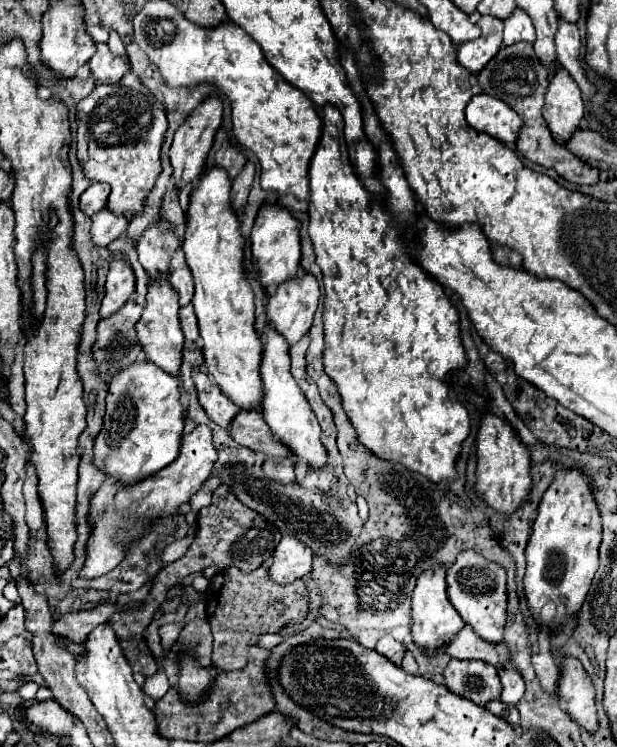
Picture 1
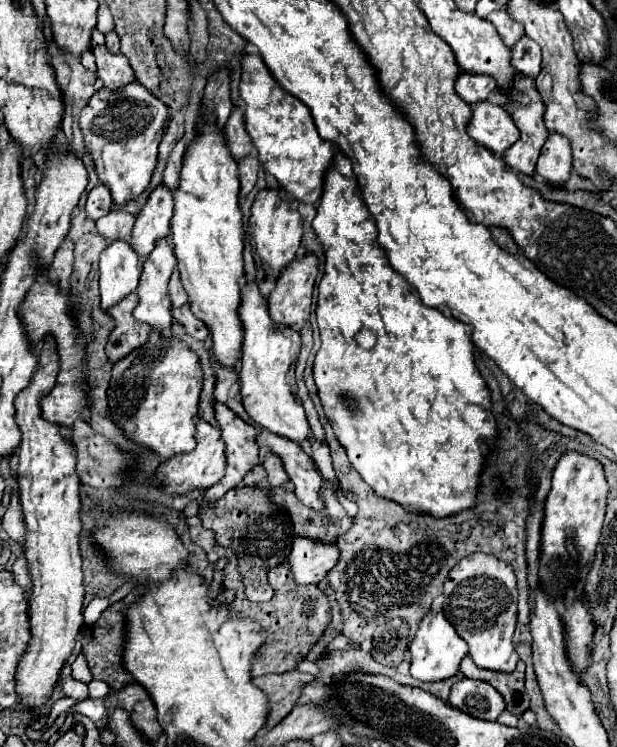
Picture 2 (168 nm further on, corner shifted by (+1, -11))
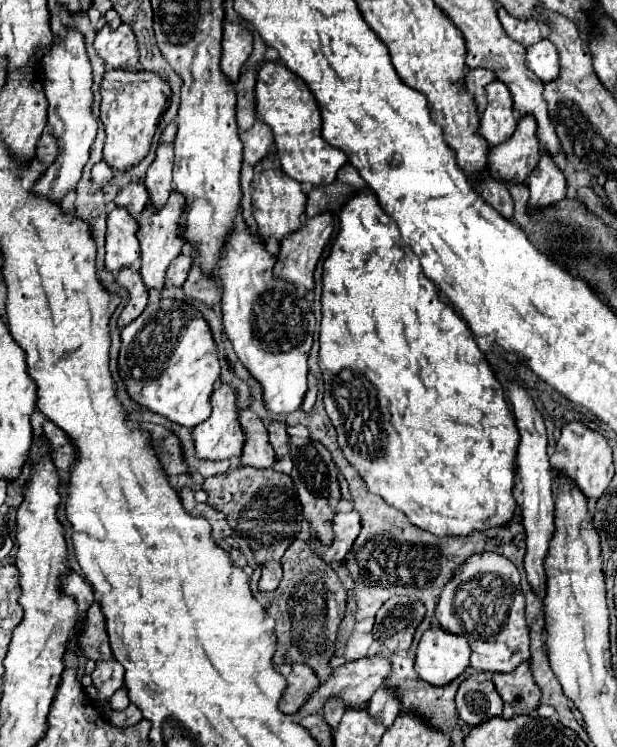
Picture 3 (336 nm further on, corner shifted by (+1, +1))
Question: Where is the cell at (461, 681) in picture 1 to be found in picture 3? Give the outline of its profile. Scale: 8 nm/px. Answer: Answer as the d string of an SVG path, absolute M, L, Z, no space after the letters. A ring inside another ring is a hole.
M485 672L467 676L459 684L455 702L457 714L467 726L481 724L481 720L489 720L491 716L501 716L503 710L503 700Z

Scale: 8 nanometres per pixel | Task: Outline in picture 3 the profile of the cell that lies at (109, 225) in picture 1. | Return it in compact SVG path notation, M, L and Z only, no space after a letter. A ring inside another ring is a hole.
M143 182L137 184L129 184L127 188L123 188L115 200L113 200L119 208L125 208L135 220L141 218L141 212L147 206L147 190L143 188Z

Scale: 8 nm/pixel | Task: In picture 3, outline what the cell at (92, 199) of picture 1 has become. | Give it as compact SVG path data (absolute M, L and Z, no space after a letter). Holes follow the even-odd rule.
M99 162L99 164L95 164L93 166L93 170L91 170L91 182L93 184L97 184L97 186L105 186L105 184L109 184L109 180L113 178L113 170L107 166L107 162Z

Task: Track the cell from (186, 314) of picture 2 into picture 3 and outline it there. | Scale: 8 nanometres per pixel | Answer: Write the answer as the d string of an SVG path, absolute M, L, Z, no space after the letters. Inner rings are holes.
M197 266L191 268L191 272L187 276L187 282L183 284L183 294L185 294L187 302L203 302L209 308L213 308L221 300L215 280L203 276Z

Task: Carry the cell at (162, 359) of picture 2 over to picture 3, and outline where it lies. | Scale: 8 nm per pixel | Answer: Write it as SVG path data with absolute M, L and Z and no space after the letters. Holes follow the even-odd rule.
M161 298L121 330L119 376L129 398L179 426L195 428L211 416L209 394L219 370L217 346L207 322L199 310L183 300Z

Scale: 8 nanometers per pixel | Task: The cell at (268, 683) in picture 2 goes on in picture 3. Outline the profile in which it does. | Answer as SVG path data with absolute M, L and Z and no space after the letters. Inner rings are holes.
M307 664L291 666L291 672L287 674L285 694L279 700L279 710L283 714L295 714L303 706L303 700L307 700L307 696L317 686L319 686L319 678L311 666Z

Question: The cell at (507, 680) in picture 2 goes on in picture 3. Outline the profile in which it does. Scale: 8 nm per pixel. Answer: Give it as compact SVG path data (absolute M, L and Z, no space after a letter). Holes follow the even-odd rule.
M527 660L523 664L519 664L509 674L507 672L505 674L501 674L501 672L491 674L491 680L493 680L495 688L499 690L503 702L509 702L513 706L515 716L531 714L539 706L541 692L531 676Z

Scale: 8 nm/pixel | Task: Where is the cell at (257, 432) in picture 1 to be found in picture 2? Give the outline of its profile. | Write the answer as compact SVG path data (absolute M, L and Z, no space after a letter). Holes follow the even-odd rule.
M263 430L257 436L257 444L267 446L271 452L275 452L283 460L285 472L295 484L295 496L303 504L307 504L307 508L315 508L315 512L319 512L319 508L323 508L323 500L319 496L323 476L319 474L311 456L293 440L275 436L273 432L267 432L267 430Z

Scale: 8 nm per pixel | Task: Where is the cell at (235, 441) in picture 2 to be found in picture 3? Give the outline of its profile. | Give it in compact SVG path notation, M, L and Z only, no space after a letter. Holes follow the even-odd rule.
M239 410L239 424L245 432L243 454L239 458L241 466L271 468L275 464L273 448L267 440L267 428L251 410Z

